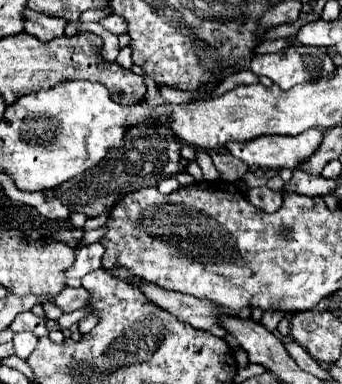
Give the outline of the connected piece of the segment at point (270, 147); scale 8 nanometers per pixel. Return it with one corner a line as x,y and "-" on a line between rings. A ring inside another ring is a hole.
308,129
296,137
282,137
282,135
264,135
252,141
230,141
228,149
234,157
244,161
246,165
258,165
262,169
280,169
288,167
292,171
310,157
318,149
322,141
322,131

